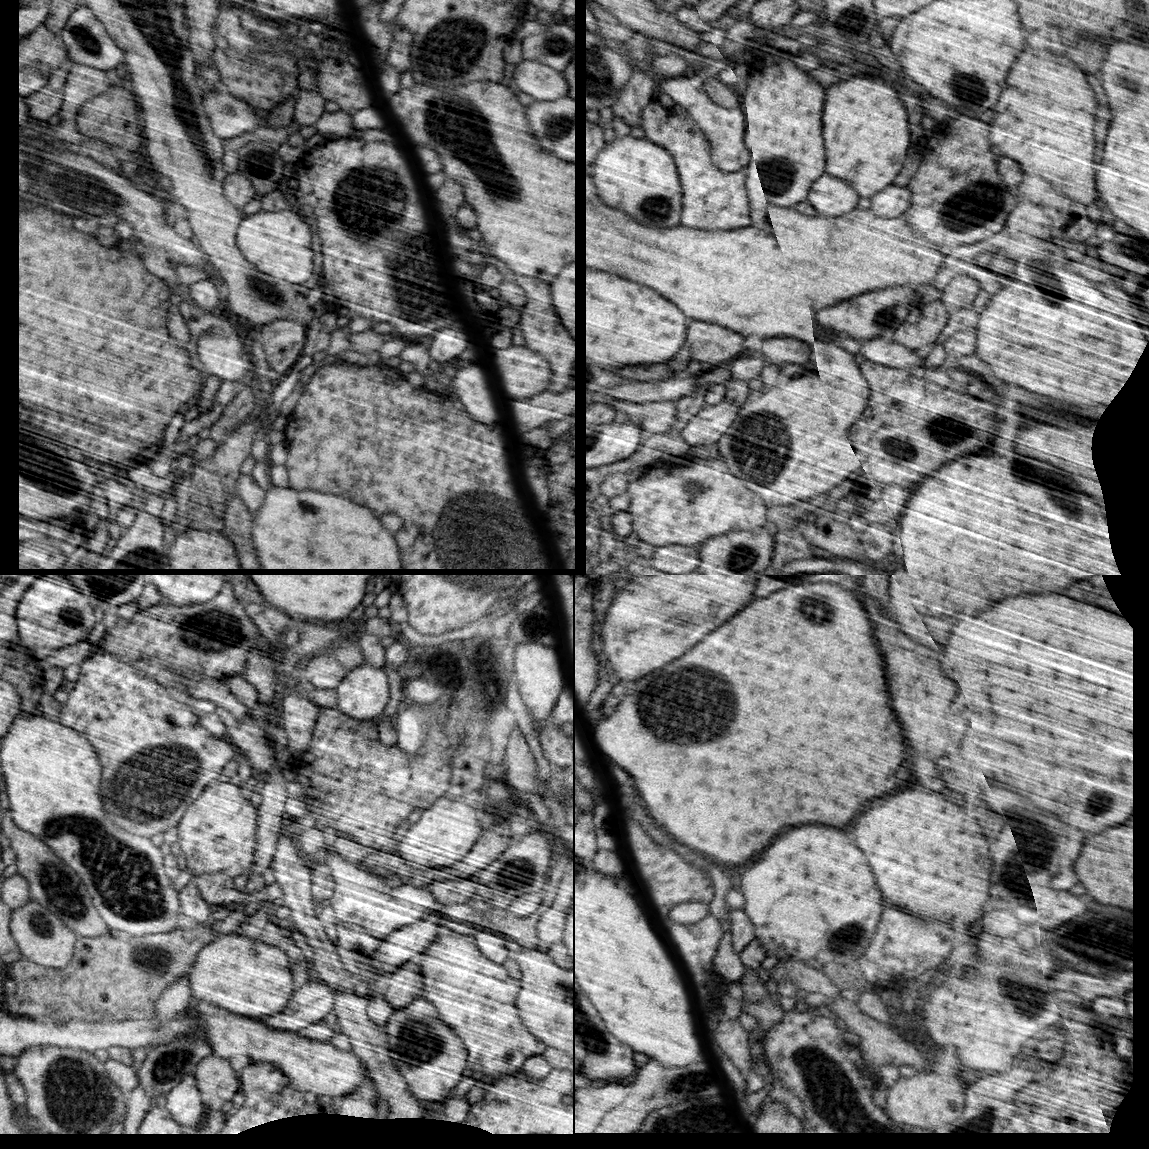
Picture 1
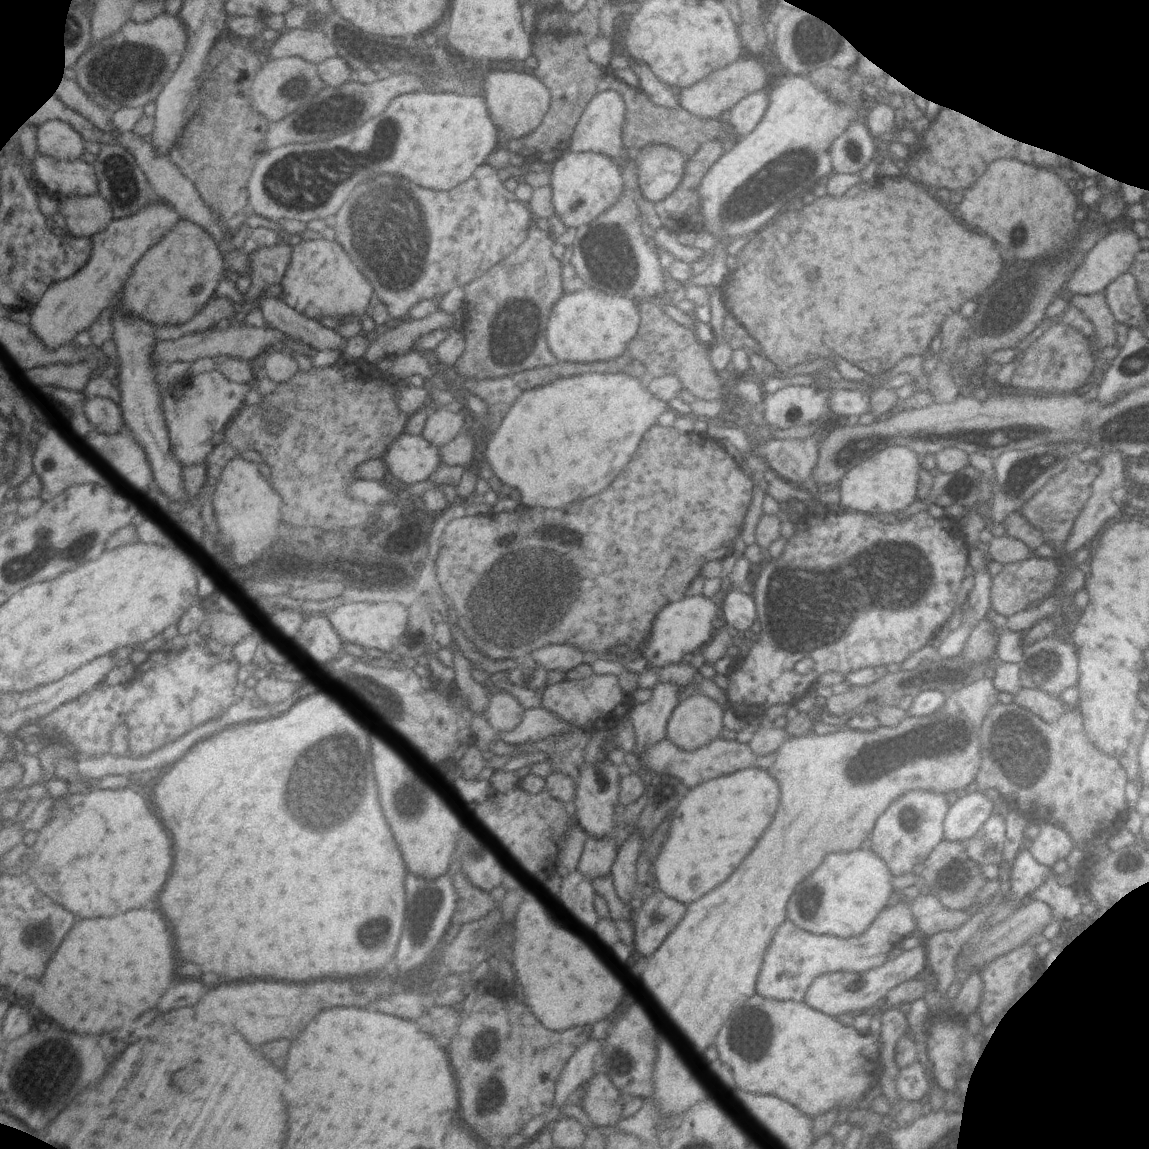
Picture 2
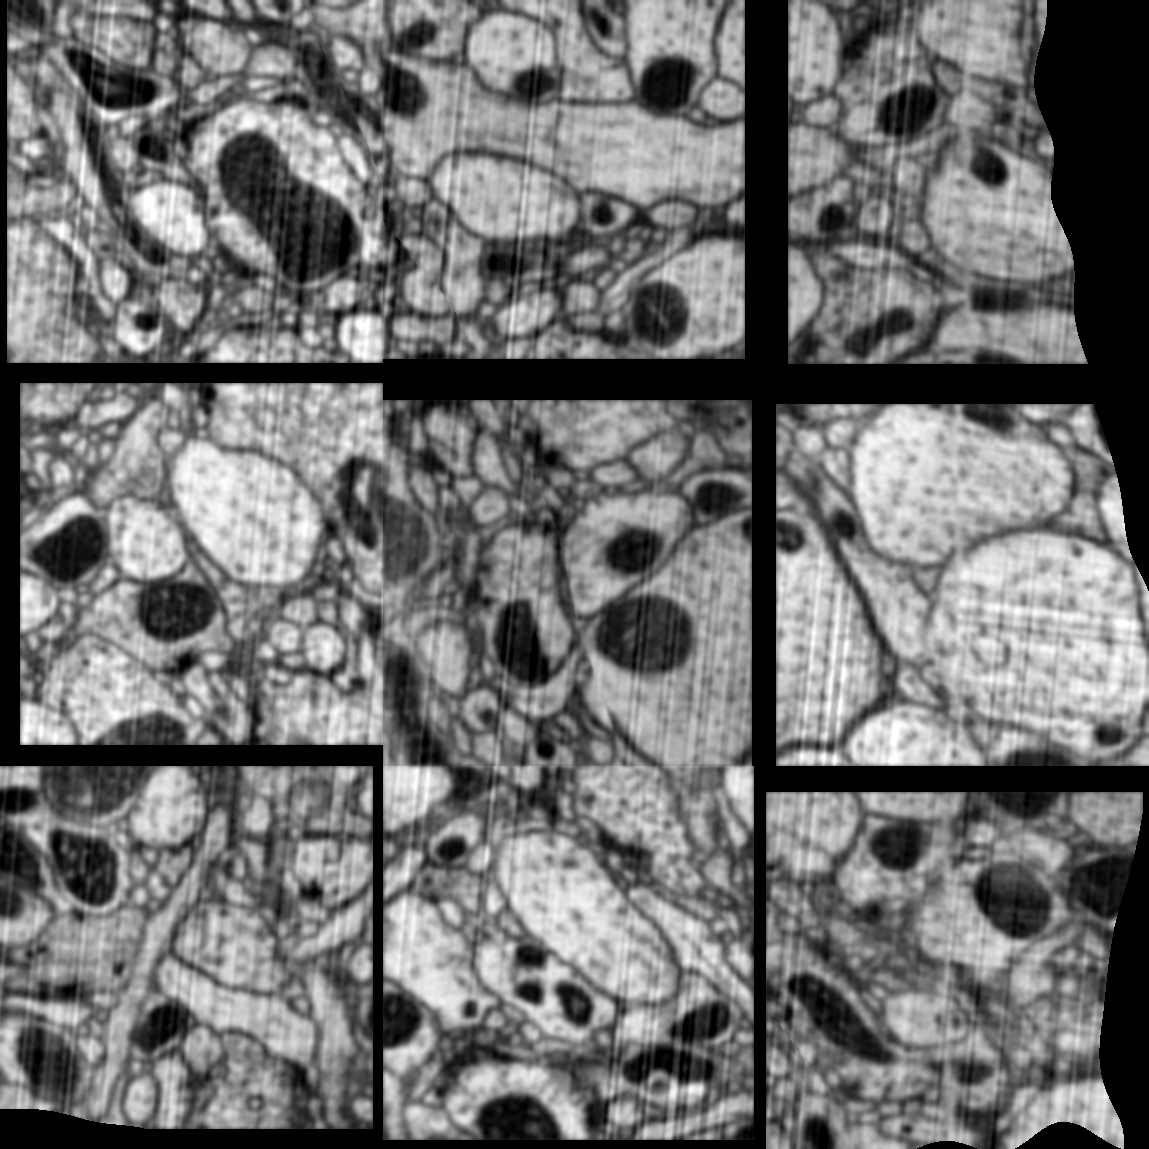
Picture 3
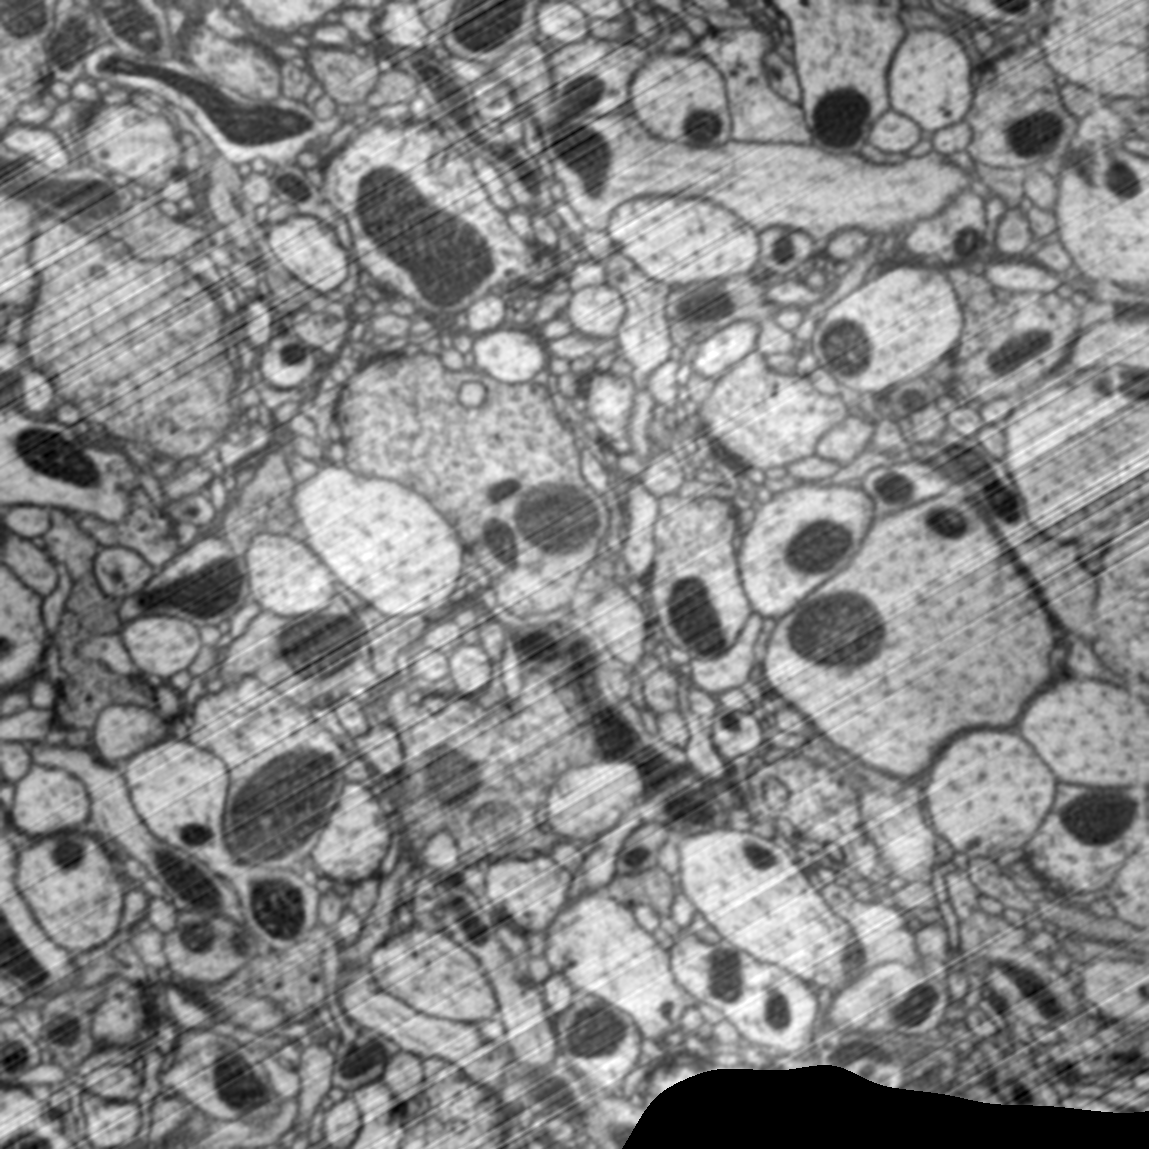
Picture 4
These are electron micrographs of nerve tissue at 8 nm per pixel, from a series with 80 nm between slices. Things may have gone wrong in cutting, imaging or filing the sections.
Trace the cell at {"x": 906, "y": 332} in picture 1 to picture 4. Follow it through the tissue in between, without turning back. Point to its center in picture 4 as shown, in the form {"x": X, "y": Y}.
{"x": 1014, "y": 233}

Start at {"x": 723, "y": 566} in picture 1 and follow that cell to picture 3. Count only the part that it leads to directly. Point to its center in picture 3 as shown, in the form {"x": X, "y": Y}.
{"x": 655, "y": 459}

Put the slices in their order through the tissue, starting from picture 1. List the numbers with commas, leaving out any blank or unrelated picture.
1, 2, 3, 4

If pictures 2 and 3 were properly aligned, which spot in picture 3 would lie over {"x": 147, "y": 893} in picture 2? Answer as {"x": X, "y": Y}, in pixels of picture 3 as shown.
{"x": 833, "y": 760}

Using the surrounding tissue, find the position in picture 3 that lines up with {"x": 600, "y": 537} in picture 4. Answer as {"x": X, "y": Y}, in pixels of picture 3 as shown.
{"x": 425, "y": 557}

